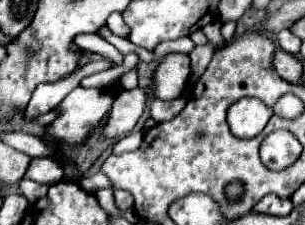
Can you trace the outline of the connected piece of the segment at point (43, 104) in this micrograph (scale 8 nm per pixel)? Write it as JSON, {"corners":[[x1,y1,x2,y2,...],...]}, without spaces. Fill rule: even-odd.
{"corners":[[97,60,97,62,87,62,85,66,81,66,75,74,69,74,67,78,55,82,55,84,39,84,37,90,33,92,31,102,25,108,25,121,31,121,33,116,37,114,45,114,49,110,53,110,55,106,59,106,63,102,63,98,75,88,79,86,79,82,85,76,91,76,95,72,101,72,105,68,111,68,109,62,105,60]]}

